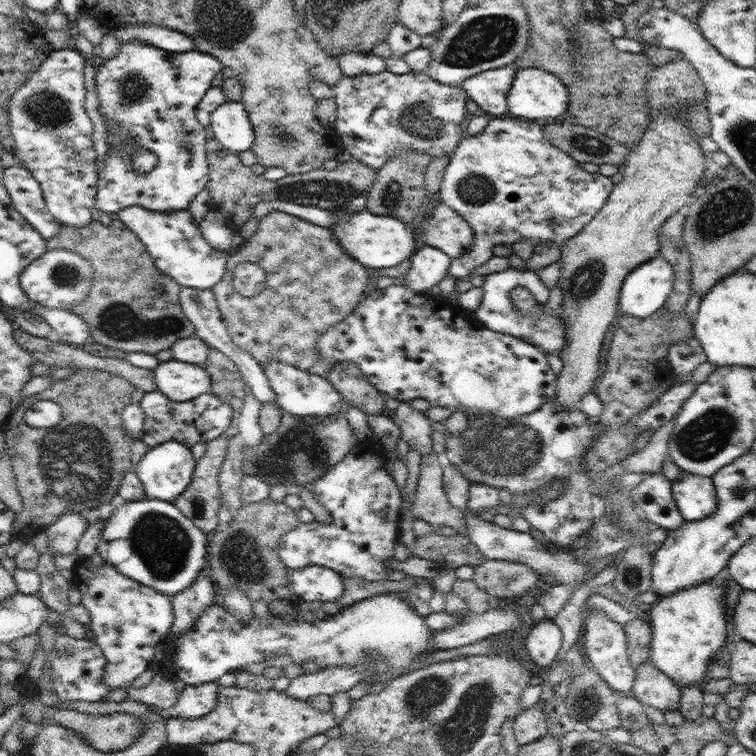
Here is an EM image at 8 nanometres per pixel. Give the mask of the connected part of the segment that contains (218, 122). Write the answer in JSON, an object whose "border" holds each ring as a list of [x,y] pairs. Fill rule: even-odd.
{"border":[[[224,102],[210,114],[212,134],[224,148],[234,153],[253,148],[255,134],[244,106],[239,102]]]}

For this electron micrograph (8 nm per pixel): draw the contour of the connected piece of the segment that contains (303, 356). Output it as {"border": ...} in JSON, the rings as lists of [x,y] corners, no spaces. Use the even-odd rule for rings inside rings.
{"border":[[[272,210],[272,214],[259,220],[256,232],[249,240],[241,242],[235,253],[230,254],[228,262],[228,281],[222,278],[212,289],[217,299],[217,306],[222,313],[226,328],[232,341],[242,351],[246,351],[262,366],[268,359],[280,359],[286,364],[307,371],[314,366],[316,360],[316,345],[318,339],[328,327],[344,321],[357,307],[370,278],[367,267],[356,262],[352,256],[342,252],[334,232],[280,210]],[[234,262],[254,262],[262,265],[266,273],[266,286],[258,296],[247,299],[238,294],[232,284],[234,278]]]}

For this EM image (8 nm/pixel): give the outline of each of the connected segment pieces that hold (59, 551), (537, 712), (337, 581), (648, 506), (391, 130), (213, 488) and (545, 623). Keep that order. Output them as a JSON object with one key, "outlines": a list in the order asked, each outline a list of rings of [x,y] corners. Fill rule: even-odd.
{"outlines":[[[[70,512],[60,517],[45,530],[48,536],[48,553],[52,556],[75,553],[88,526],[87,520],[80,513]]],[[[536,704],[526,710],[521,710],[514,718],[513,729],[516,742],[520,746],[547,735],[548,726],[542,707]]],[[[311,565],[301,570],[289,570],[289,580],[293,593],[298,601],[305,602],[337,602],[343,594],[343,578],[330,568],[321,565]]],[[[644,473],[644,479],[631,490],[639,516],[650,524],[667,530],[677,530],[684,522],[672,496],[672,481],[664,473]]],[[[423,73],[343,76],[333,86],[336,99],[334,131],[353,160],[378,171],[396,154],[417,150],[434,159],[450,156],[464,136],[460,123],[467,116],[467,92],[440,84]]],[[[230,430],[224,431],[222,435],[218,436],[214,440],[208,441],[206,444],[206,452],[202,455],[202,458],[195,464],[195,471],[192,475],[190,485],[184,489],[182,494],[178,495],[174,499],[174,506],[178,507],[178,510],[192,520],[192,523],[200,528],[201,532],[204,532],[207,536],[215,532],[218,523],[218,512],[221,507],[221,492],[219,490],[219,472],[221,466],[225,460],[228,449],[228,441],[231,438],[232,433]]],[[[548,618],[534,622],[525,631],[521,644],[528,649],[537,667],[550,667],[562,646],[561,630]]]]}

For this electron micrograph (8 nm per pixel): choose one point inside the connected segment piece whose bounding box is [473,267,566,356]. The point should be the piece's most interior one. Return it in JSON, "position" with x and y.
{"position":[497,312]}

